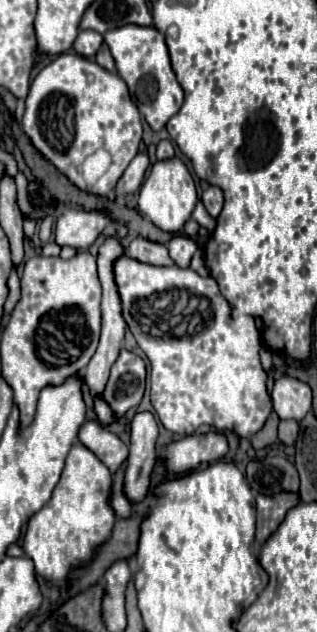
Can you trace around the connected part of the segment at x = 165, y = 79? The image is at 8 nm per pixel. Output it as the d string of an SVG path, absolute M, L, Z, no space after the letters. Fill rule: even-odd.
M123 25L121 29L113 29L103 37L111 49L119 77L129 87L131 99L135 101L135 105L139 107L141 115L151 125L151 129L159 131L183 105L183 89L177 83L175 73L171 69L169 51L167 51L163 33L157 31L153 25L149 27Z

